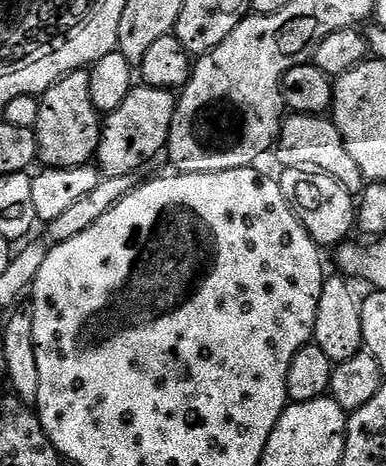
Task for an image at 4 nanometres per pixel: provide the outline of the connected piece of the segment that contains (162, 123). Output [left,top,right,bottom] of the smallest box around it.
[97,84,176,178]

